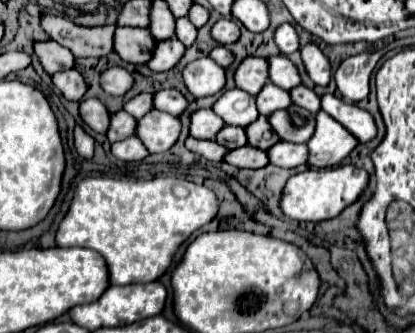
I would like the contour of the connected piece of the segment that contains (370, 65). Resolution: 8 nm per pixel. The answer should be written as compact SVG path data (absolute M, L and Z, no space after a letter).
M384 47L380 51L366 51L360 55L352 55L340 63L340 67L334 73L334 81L338 85L340 95L348 103L358 103L368 97L370 93L370 75L374 73L378 61L382 55L390 51L390 47Z

